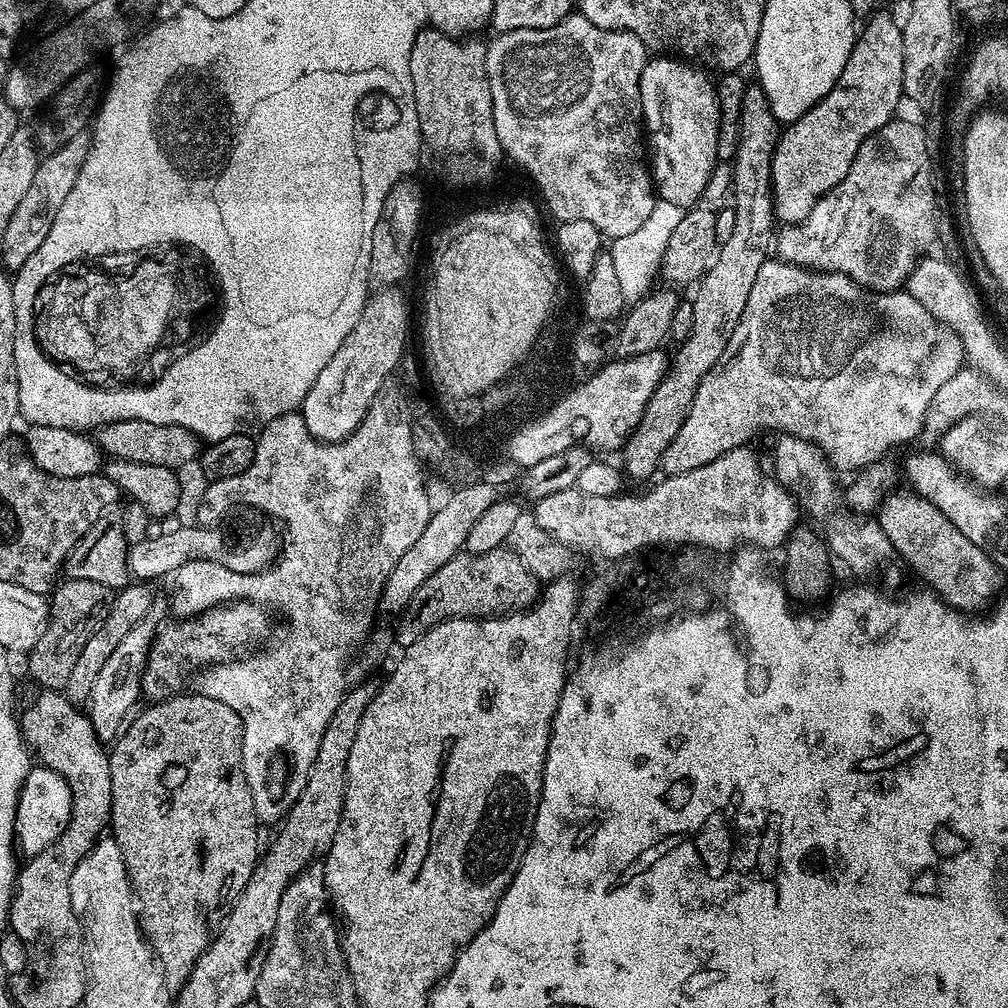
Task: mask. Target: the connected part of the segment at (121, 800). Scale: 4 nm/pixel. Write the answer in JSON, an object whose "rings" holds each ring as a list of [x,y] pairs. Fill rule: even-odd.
{"rings":[[[173,694],[167,700],[148,706],[148,709],[136,721],[133,719],[121,731],[108,752],[110,794],[112,795],[110,834],[118,842],[118,850],[122,850],[122,862],[128,871],[134,899],[138,905],[140,927],[143,928],[148,943],[152,946],[160,970],[164,974],[164,983],[172,990],[179,989],[181,984],[188,981],[193,966],[208,949],[216,929],[220,927],[221,920],[227,916],[233,902],[242,894],[246,882],[252,876],[252,871],[255,870],[258,863],[258,851],[256,852],[258,821],[254,802],[250,798],[250,786],[246,786],[246,774],[242,762],[242,722],[238,718],[238,714],[234,714],[234,710],[230,710],[230,706],[226,706],[214,698],[199,694],[184,695]]]}

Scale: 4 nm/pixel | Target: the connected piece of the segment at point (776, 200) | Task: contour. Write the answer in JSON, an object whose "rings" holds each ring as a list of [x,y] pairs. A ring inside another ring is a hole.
{"rings":[[[876,10],[863,21],[859,29],[856,45],[852,48],[850,58],[846,58],[846,70],[838,74],[838,82],[802,118],[793,120],[779,133],[774,158],[772,159],[772,208],[776,211],[776,219],[781,225],[800,224],[814,210],[814,206],[850,170],[862,142],[870,138],[882,126],[894,119],[897,115],[896,107],[904,94],[904,29],[899,19],[895,20],[888,12]]]}

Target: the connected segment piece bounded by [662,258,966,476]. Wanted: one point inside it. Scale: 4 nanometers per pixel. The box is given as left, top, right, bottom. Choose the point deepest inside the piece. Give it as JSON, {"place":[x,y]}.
{"place":[816,356]}

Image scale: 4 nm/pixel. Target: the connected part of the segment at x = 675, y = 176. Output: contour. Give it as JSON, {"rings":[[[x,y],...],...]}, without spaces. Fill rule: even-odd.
{"rings":[[[668,54],[649,59],[642,70],[640,97],[646,129],[646,140],[650,148],[650,171],[659,199],[674,202],[674,206],[689,209],[701,203],[706,186],[718,163],[716,147],[720,129],[720,103],[716,97],[716,84],[703,67]]]}

